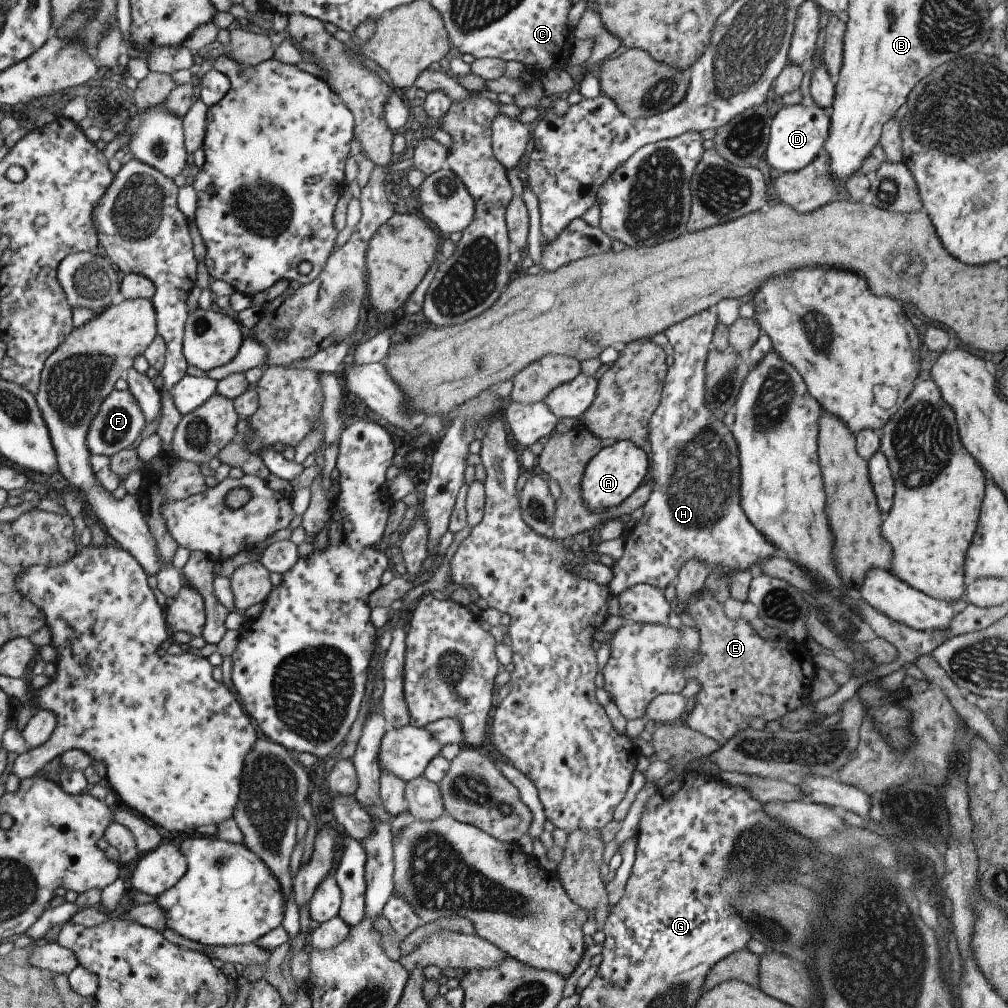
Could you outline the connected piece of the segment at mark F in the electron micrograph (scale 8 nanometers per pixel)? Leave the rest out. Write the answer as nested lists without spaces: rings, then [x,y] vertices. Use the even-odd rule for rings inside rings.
[[[113,389],[101,402],[97,414],[95,414],[85,436],[85,446],[89,450],[89,456],[108,456],[123,449],[135,446],[139,440],[139,434],[145,424],[143,412],[137,406],[137,400],[129,390]]]

